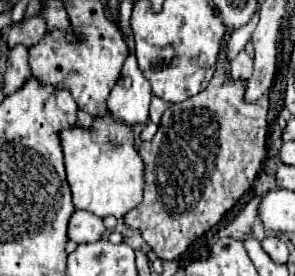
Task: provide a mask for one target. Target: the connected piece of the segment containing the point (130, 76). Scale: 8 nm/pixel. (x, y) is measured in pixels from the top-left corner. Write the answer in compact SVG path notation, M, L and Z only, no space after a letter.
M129 52L121 76L107 98L107 108L113 118L123 120L125 124L143 124L149 120L151 96L151 86L137 68L135 54Z

